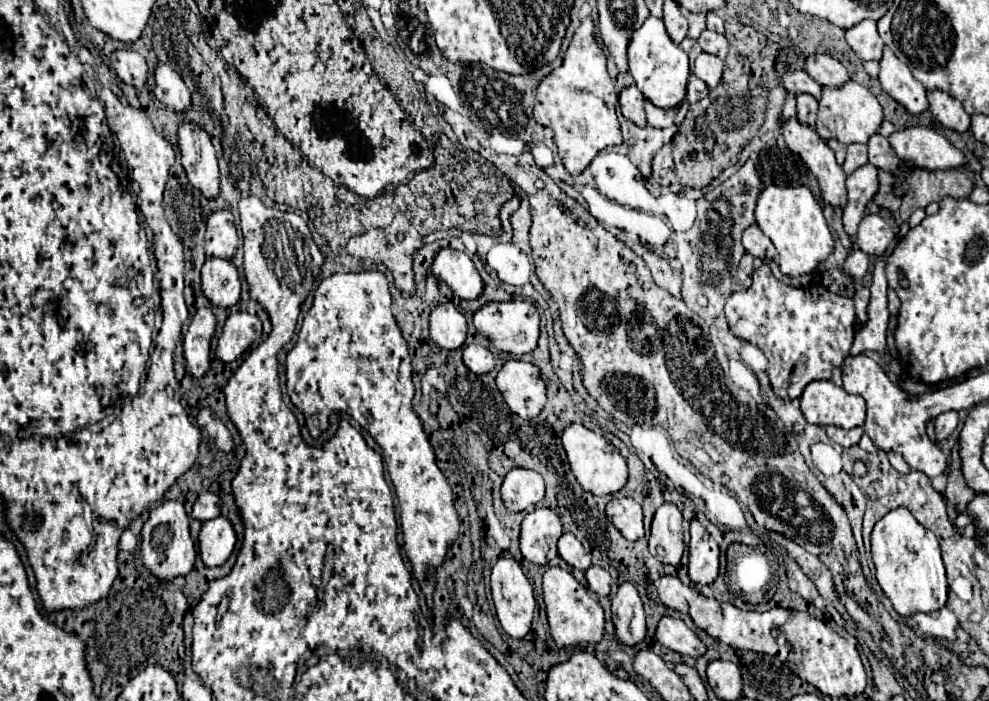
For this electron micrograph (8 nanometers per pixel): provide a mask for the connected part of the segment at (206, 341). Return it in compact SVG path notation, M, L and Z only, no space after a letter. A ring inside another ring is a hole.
M208 307L196 311L186 335L184 335L184 359L186 373L192 379L200 379L210 369L210 341L214 337L216 319Z

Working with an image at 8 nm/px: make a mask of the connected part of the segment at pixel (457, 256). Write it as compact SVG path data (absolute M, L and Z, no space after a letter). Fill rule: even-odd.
M438 249L430 271L438 275L460 299L476 299L482 293L482 279L464 251Z

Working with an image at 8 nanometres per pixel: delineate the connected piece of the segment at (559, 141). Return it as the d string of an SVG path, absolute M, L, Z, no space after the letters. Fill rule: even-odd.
M586 17L574 33L560 69L552 71L538 85L534 119L554 133L560 159L570 175L580 175L592 159L610 145L622 143L620 123L616 119L618 93L606 71L606 55L594 41L594 21Z

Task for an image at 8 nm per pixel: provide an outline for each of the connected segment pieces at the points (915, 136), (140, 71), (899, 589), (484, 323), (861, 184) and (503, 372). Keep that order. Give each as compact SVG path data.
M928 127L894 131L888 141L902 161L920 169L956 169L966 163L962 151L952 147L944 135Z
M120 49L110 55L110 63L112 63L116 75L124 83L128 83L136 89L142 89L146 85L148 65L140 53L136 53L132 49Z
M892 509L874 525L872 561L876 565L876 579L882 591L902 617L932 613L946 605L948 585L938 539L930 529L922 527L908 509Z
M494 301L482 305L474 315L472 323L480 335L484 335L496 349L506 351L514 357L530 353L536 349L538 331L540 331L540 315L534 305L528 301Z
M872 163L858 167L852 175L848 175L846 187L848 205L844 209L844 229L852 239L856 239L856 229L864 217L866 203L874 197L878 189L878 169Z
M520 359L506 361L496 375L496 387L502 393L504 403L510 407L510 411L520 415L522 419L534 419L542 411L542 407L546 405L544 381L540 379L540 369L532 363L524 363Z

